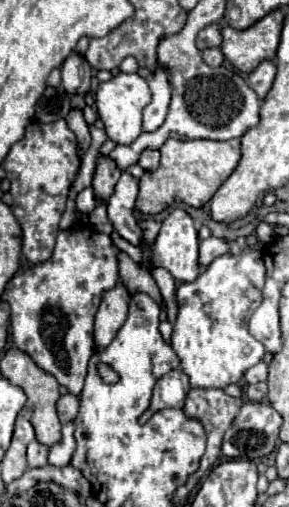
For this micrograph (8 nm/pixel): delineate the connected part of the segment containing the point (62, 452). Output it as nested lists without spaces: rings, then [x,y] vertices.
[[[72,421],[62,427],[62,441],[50,447],[48,463],[54,467],[70,465],[70,459],[74,455],[74,447],[76,447],[76,441],[74,441],[74,421]]]

